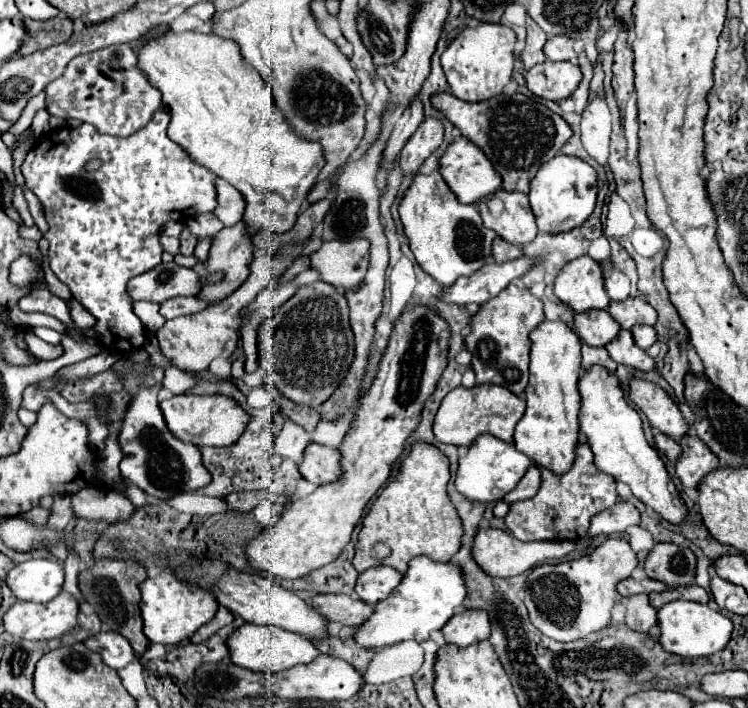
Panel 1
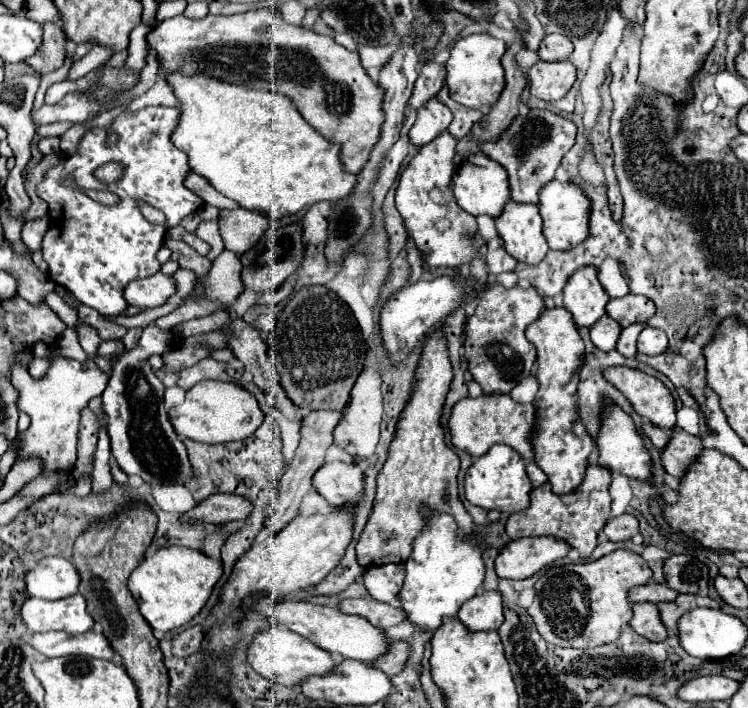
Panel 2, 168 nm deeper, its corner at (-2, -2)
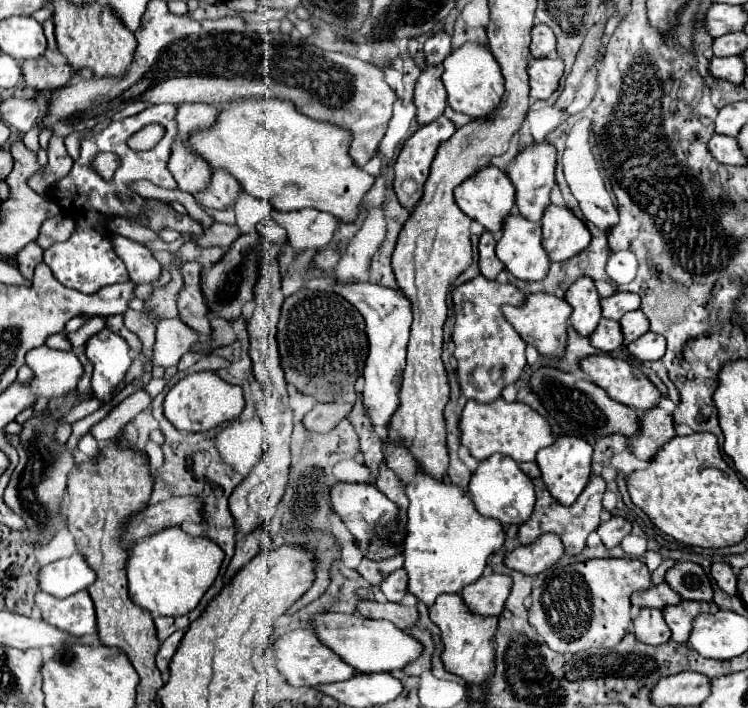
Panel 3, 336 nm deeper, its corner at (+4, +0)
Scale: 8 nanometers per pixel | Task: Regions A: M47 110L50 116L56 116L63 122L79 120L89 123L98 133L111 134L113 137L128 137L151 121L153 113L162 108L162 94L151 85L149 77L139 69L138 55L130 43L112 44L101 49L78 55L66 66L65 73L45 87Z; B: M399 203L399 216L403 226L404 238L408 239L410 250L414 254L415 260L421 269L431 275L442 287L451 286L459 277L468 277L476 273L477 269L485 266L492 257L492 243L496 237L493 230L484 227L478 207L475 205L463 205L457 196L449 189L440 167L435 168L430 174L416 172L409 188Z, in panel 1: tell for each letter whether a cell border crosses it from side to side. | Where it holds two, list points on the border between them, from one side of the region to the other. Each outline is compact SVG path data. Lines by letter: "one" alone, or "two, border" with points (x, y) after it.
A: one
B: one

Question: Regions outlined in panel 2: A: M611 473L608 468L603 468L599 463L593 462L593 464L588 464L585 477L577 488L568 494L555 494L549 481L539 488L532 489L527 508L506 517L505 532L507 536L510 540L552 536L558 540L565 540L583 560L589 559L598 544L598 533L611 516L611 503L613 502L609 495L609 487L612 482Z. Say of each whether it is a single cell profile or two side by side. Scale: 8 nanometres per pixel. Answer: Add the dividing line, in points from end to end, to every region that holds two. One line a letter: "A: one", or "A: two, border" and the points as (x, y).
A: one

